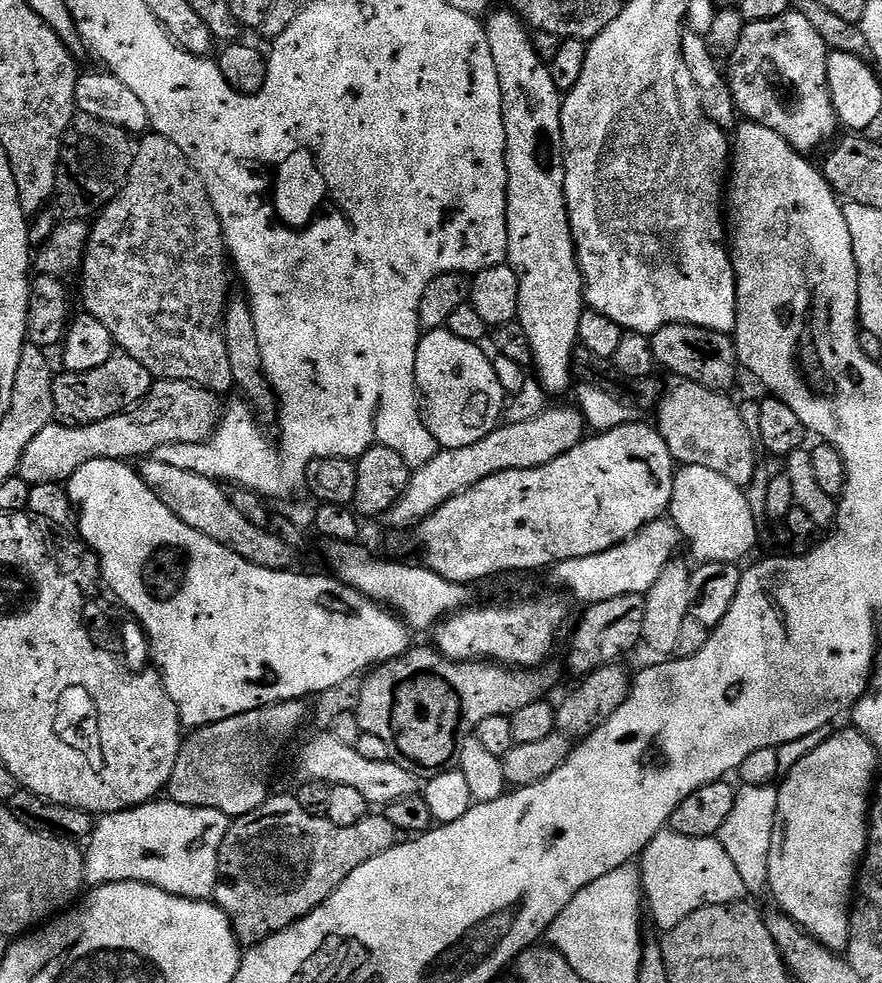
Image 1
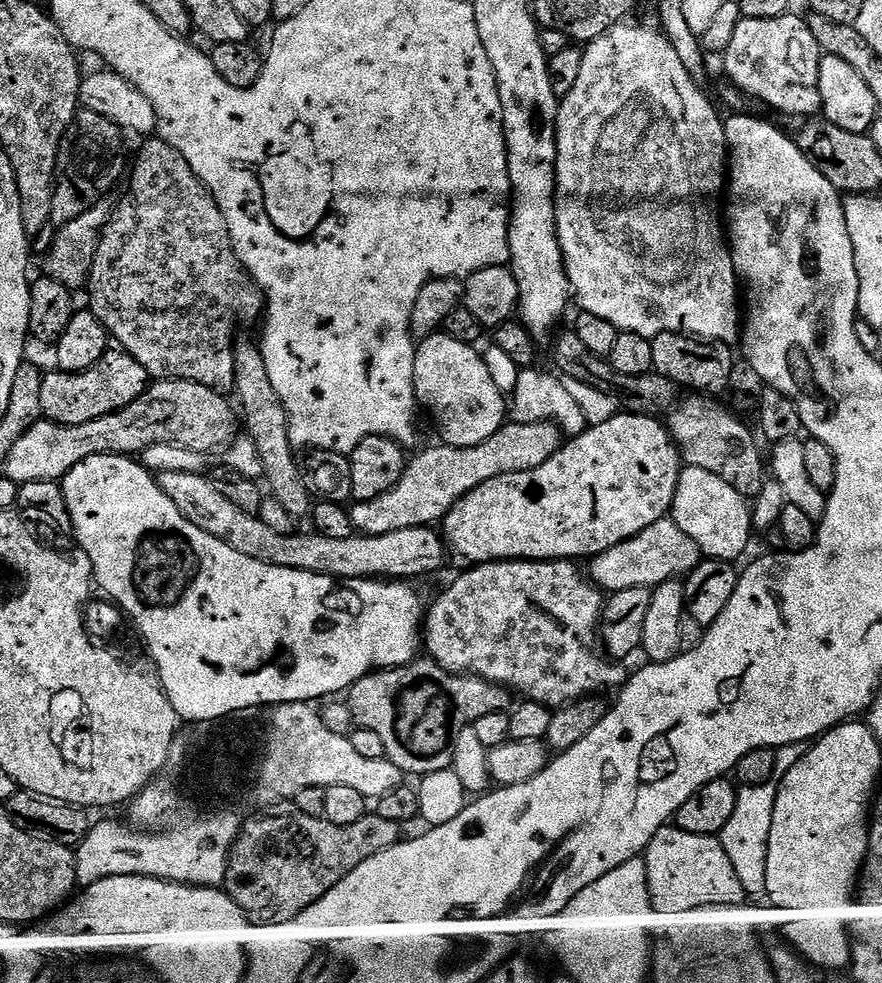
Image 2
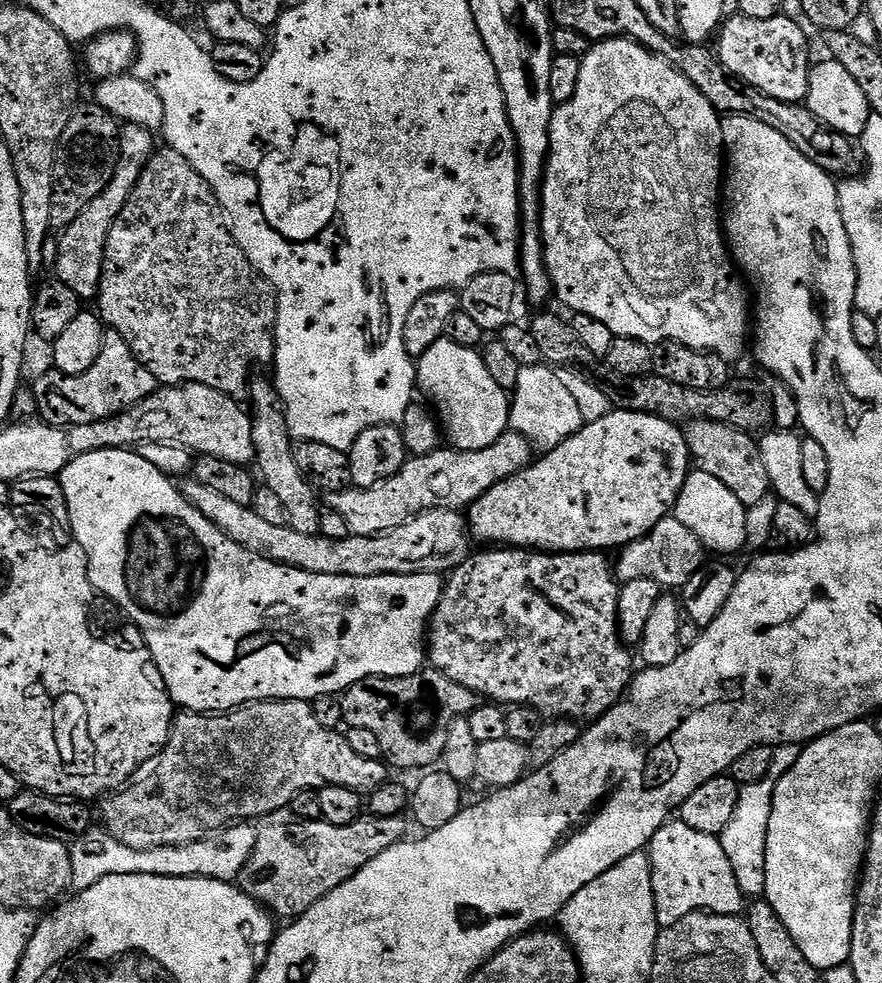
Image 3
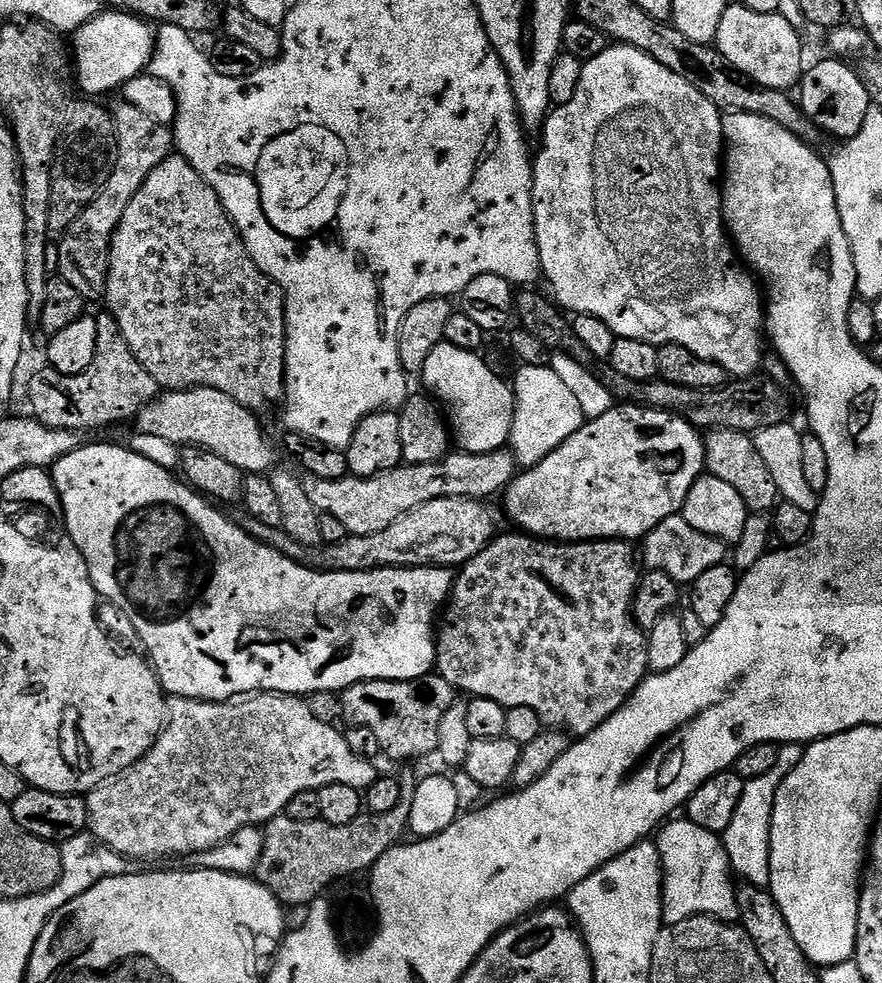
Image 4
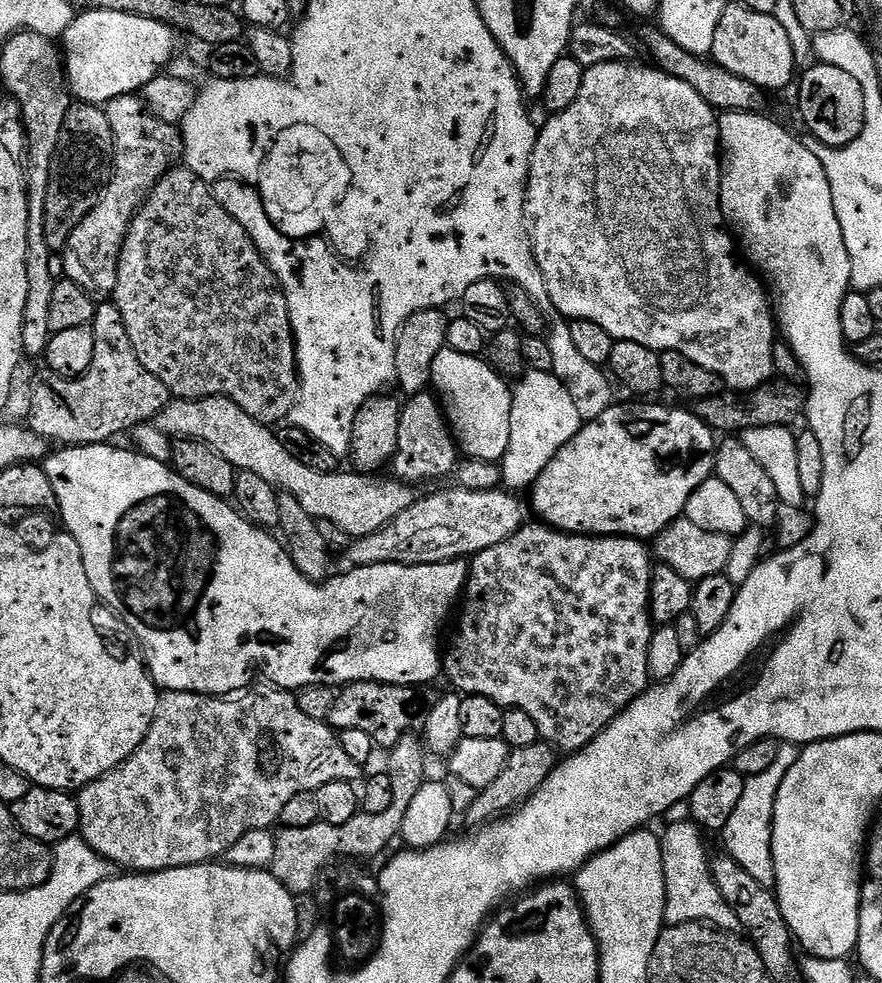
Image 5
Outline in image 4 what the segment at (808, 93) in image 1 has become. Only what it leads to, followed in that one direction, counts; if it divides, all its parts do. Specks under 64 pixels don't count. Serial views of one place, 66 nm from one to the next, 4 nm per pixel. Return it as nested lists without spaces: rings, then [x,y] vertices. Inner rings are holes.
[[[729,3],[722,22],[718,22],[714,47],[733,70],[764,88],[795,89],[806,71],[804,44],[795,26],[780,12],[754,14],[754,10],[746,10],[743,3]]]

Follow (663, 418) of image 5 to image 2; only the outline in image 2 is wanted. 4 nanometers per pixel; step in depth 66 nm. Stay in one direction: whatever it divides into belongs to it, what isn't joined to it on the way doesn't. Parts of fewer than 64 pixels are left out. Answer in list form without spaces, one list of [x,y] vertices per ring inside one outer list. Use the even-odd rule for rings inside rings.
[[[621,414],[610,418],[610,422],[593,424],[585,428],[582,434],[571,437],[557,450],[554,458],[542,462],[542,466],[518,474],[502,474],[498,478],[490,478],[490,482],[482,482],[482,486],[470,490],[470,494],[462,497],[444,517],[442,535],[451,555],[465,560],[463,563],[468,566],[489,564],[495,560],[570,560],[580,562],[583,561],[583,556],[591,558],[602,554],[606,550],[618,546],[618,542],[626,542],[630,538],[634,538],[634,534],[646,530],[646,526],[654,526],[654,522],[665,519],[671,513],[681,471],[680,451],[676,449],[676,443],[669,436],[667,427],[657,417]]]

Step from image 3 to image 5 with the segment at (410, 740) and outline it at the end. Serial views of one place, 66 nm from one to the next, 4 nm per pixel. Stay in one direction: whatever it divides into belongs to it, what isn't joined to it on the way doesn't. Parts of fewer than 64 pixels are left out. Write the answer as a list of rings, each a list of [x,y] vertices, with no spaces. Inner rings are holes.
[[[358,680],[355,684],[345,684],[336,693],[336,701],[327,718],[327,723],[336,730],[362,730],[370,734],[373,745],[377,749],[391,750],[403,736],[413,731],[412,723],[423,717],[430,707],[430,699],[424,690],[406,684],[379,684],[373,680]]]

